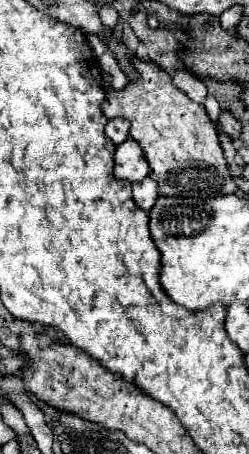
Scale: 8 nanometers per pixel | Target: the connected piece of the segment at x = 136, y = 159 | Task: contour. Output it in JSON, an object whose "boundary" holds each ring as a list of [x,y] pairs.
{"boundary":[[[130,137],[116,147],[114,155],[114,177],[124,181],[142,181],[148,175],[148,161],[140,145]]]}

